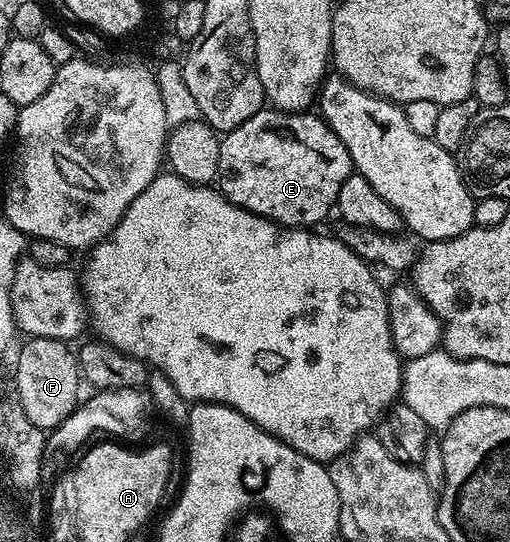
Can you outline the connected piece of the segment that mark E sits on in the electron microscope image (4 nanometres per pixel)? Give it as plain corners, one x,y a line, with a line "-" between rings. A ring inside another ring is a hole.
263,108
235,130
221,135
216,186
233,206
267,218
277,226
314,228
337,207
340,188
353,170
354,161
348,148
344,148
340,136
317,113

